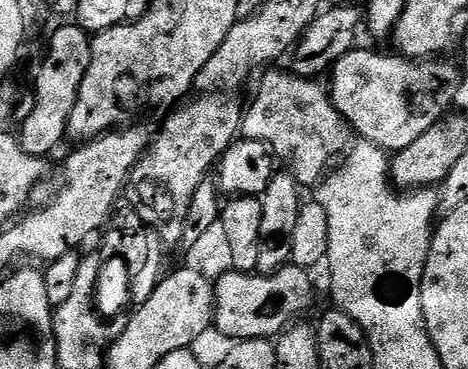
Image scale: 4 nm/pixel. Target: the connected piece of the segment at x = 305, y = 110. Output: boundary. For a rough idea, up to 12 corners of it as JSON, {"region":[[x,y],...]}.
{"region":[[263,73],[240,136],[323,177],[353,147],[329,89]]}

